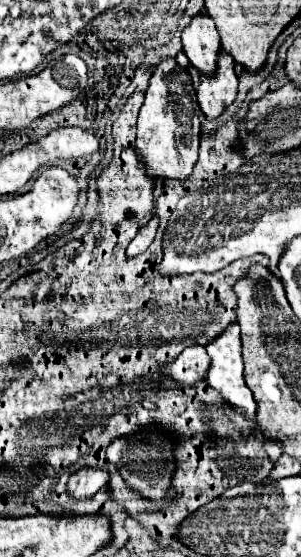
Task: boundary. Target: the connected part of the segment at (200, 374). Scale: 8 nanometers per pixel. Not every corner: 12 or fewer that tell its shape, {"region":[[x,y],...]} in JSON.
{"region":[[187,347],[163,373],[193,385],[205,379],[205,347]]}

